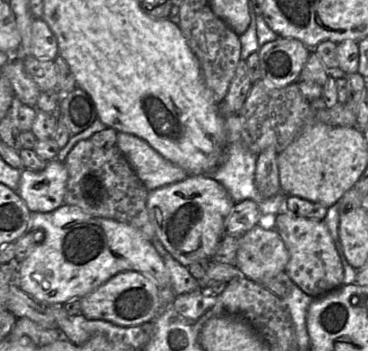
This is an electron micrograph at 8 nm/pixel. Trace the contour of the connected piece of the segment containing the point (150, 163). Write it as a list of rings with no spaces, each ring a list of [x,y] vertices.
[[[118,132],[116,145],[148,191],[188,177],[184,169],[165,159],[148,142],[138,136]]]

